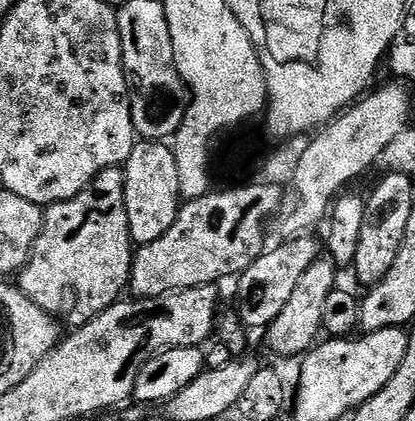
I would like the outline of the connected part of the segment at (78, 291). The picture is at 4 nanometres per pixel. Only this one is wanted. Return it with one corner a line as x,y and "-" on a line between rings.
110,166
96,176
86,190
64,202
55,202
46,207
43,224
38,227
35,246
24,268
17,274
17,285
33,304
37,304
46,314
68,322
68,327
84,326
90,318
97,317
120,297
122,290
128,289
131,281
131,259
133,239
131,221
127,215
129,205
123,189
125,180
120,167

